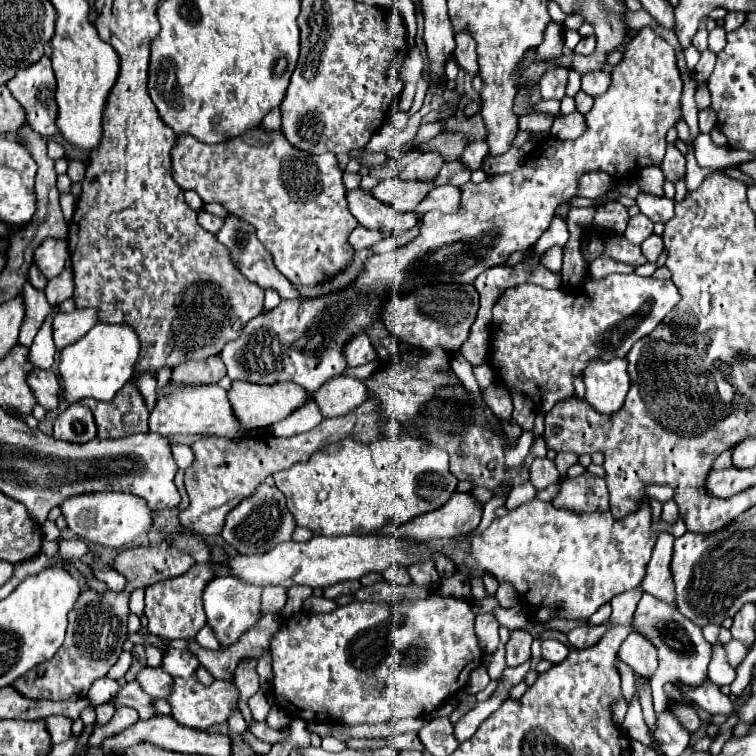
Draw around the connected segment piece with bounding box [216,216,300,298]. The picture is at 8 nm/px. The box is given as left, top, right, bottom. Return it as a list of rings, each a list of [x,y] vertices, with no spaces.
[[[228,216],[228,218],[224,220],[222,230],[216,234],[216,238],[230,250],[234,264],[240,268],[240,272],[242,272],[248,280],[256,282],[256,284],[262,286],[262,288],[274,288],[276,292],[280,292],[282,298],[298,298],[298,296],[300,296],[300,294],[292,288],[292,284],[288,282],[288,278],[286,278],[282,272],[278,272],[278,268],[274,266],[272,254],[266,252],[266,248],[264,248],[264,246],[260,244],[260,240],[256,238],[254,226],[250,226],[250,224],[242,222],[242,220],[238,220],[236,216]]]

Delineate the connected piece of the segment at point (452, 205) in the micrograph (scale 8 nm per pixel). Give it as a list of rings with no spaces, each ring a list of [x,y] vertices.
[[[444,184],[444,186],[430,190],[430,196],[426,196],[426,200],[422,200],[418,204],[416,212],[426,214],[430,210],[440,210],[444,214],[458,214],[460,212],[460,198],[462,198],[462,190],[458,186]]]

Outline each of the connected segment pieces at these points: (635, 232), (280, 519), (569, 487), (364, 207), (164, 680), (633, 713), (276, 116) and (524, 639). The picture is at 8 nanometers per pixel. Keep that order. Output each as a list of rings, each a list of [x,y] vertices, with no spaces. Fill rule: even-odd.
[[[636,214],[628,220],[628,228],[626,228],[626,238],[632,242],[632,244],[642,244],[650,234],[652,234],[652,220],[648,216],[642,216],[642,214]]]
[[[260,484],[252,496],[248,496],[246,500],[242,500],[226,516],[226,524],[222,528],[222,538],[232,548],[236,548],[238,552],[244,552],[244,554],[260,554],[260,552],[268,552],[270,548],[274,548],[280,542],[290,540],[294,528],[296,528],[296,520],[290,514],[290,510],[286,508],[284,494],[276,486]]]
[[[584,472],[576,478],[566,478],[560,484],[560,494],[554,498],[554,504],[560,508],[574,510],[578,514],[610,512],[610,492],[604,478]]]
[[[358,188],[350,192],[346,198],[350,204],[350,212],[360,226],[384,232],[386,238],[402,236],[406,232],[402,214],[394,212],[394,208],[390,208],[388,204],[382,204],[380,200],[376,200],[370,192],[364,192]]]
[[[144,666],[138,676],[136,682],[142,686],[142,690],[146,694],[150,694],[152,698],[166,698],[170,694],[170,686],[172,686],[172,676],[166,674],[162,668],[152,668],[152,666]]]
[[[634,692],[634,698],[628,702],[628,712],[626,712],[626,718],[622,724],[622,732],[626,738],[640,740],[642,744],[650,746],[650,736],[648,736],[648,728],[642,720],[642,706],[640,706],[638,692]]]
[[[278,106],[278,108],[270,110],[270,112],[264,116],[262,126],[264,126],[266,130],[278,130],[278,128],[280,128],[280,122],[282,122],[282,114],[280,114],[280,106]]]
[[[510,630],[510,638],[506,642],[506,664],[508,666],[518,666],[530,658],[530,644],[532,644],[532,634],[526,630]]]

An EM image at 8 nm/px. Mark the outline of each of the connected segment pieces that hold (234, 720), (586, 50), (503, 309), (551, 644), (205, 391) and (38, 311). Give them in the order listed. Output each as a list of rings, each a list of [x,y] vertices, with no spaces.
[[[232,714],[230,716],[230,722],[228,722],[228,728],[230,728],[230,736],[238,736],[246,730],[246,722],[242,718],[242,714]]]
[[[586,36],[586,38],[582,38],[578,42],[578,46],[574,48],[574,52],[576,54],[592,54],[594,48],[596,48],[596,38],[594,36]]]
[[[612,274],[606,276],[606,280],[592,280],[590,276],[586,276],[578,290],[582,292],[578,294],[562,290],[550,292],[534,284],[520,284],[504,290],[494,304],[488,362],[496,370],[504,386],[516,386],[536,404],[538,416],[534,422],[534,438],[542,434],[542,420],[546,412],[550,412],[556,402],[566,400],[574,394],[572,376],[582,374],[588,360],[592,358],[610,360],[614,356],[624,358],[630,352],[632,344],[648,336],[682,298],[672,280],[652,276],[642,278],[638,274]]]
[[[544,640],[542,642],[542,658],[552,664],[560,664],[568,654],[568,646],[560,640]]]
[[[170,380],[164,386],[164,396],[156,400],[150,414],[150,432],[170,436],[170,434],[216,434],[216,436],[238,436],[242,432],[236,422],[228,394],[218,384],[182,384]]]
[[[28,282],[24,284],[24,292],[26,296],[26,318],[20,326],[20,336],[18,336],[18,344],[22,346],[30,346],[38,328],[42,326],[44,318],[50,314],[50,304],[46,302],[46,296],[42,292],[36,292]]]

